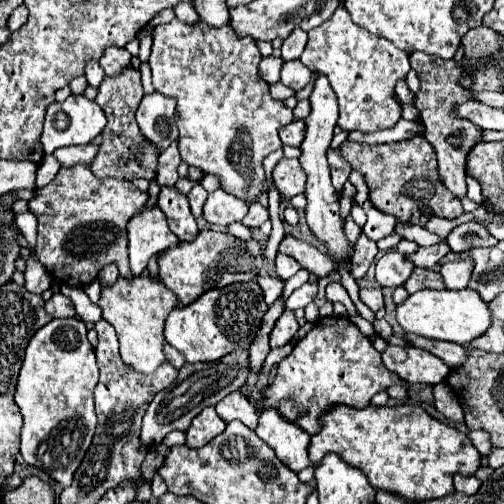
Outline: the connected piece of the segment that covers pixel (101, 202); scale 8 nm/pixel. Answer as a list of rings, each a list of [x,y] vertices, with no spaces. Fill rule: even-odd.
[[[76,164],[70,168],[62,166],[56,178],[48,186],[36,190],[36,198],[28,202],[28,208],[38,216],[38,240],[36,240],[38,260],[52,278],[76,288],[84,288],[88,282],[92,282],[98,276],[98,272],[110,262],[118,264],[122,276],[132,278],[132,272],[128,268],[126,224],[146,204],[146,200],[148,194],[140,192],[132,182],[114,178],[96,178],[88,164]]]

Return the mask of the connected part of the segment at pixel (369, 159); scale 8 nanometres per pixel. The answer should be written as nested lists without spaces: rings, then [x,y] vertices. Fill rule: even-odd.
[[[422,134],[404,142],[380,146],[346,140],[340,150],[344,160],[366,178],[370,200],[380,212],[394,216],[398,222],[418,226],[424,226],[432,216],[454,218],[454,208],[448,208],[448,190],[436,190],[436,152]],[[424,206],[428,214],[422,212]]]

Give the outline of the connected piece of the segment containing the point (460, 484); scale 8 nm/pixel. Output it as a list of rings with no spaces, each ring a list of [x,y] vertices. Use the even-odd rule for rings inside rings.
[[[456,474],[454,476],[454,488],[458,492],[464,492],[464,494],[476,494],[478,488],[480,488],[480,480],[476,476],[462,476],[462,474]]]

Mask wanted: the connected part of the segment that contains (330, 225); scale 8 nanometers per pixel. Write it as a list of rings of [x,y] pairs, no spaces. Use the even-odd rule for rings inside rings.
[[[318,74],[312,96],[310,96],[310,104],[312,104],[312,112],[310,116],[304,120],[306,122],[306,138],[302,142],[302,156],[298,158],[304,172],[308,174],[308,182],[306,182],[306,198],[308,204],[304,208],[306,212],[306,224],[312,230],[314,238],[324,244],[324,248],[328,250],[330,258],[336,260],[338,264],[344,262],[346,270],[350,270],[350,258],[354,254],[352,244],[348,242],[346,234],[344,234],[344,220],[340,216],[340,204],[338,204],[338,196],[336,190],[330,184],[330,176],[328,176],[328,162],[326,162],[326,150],[332,142],[332,130],[336,126],[338,120],[338,104],[336,104],[336,94],[332,92],[332,86],[328,84],[328,78],[324,74]]]

